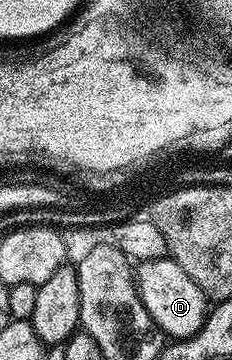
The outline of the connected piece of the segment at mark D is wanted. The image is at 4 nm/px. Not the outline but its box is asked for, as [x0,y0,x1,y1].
[136,257,208,341]

